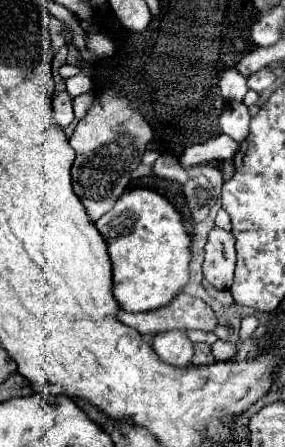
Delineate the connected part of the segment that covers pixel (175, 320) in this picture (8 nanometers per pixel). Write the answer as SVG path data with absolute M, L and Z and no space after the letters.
M179 293L177 299L169 307L163 307L161 311L153 311L153 313L149 311L149 315L133 315L127 311L119 311L119 319L125 325L137 329L141 335L153 335L171 329L213 331L219 321L211 305L187 293Z

